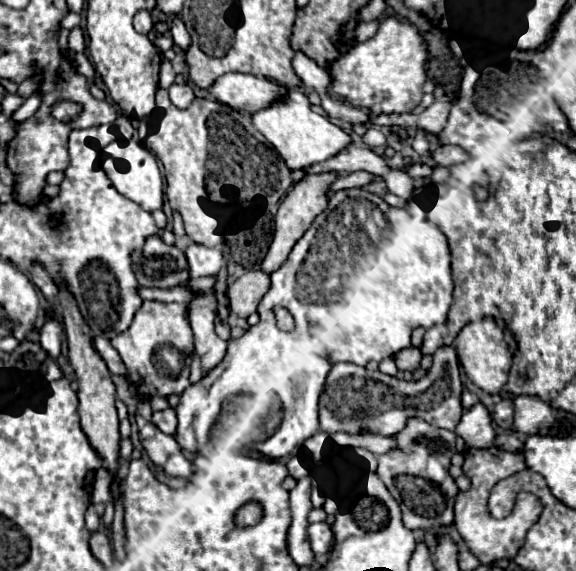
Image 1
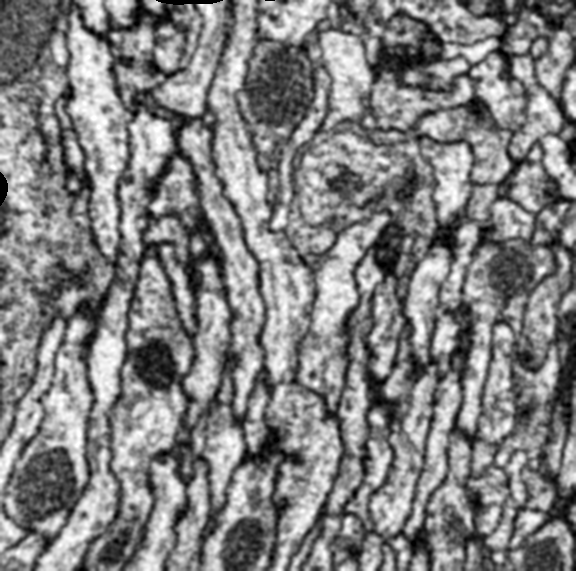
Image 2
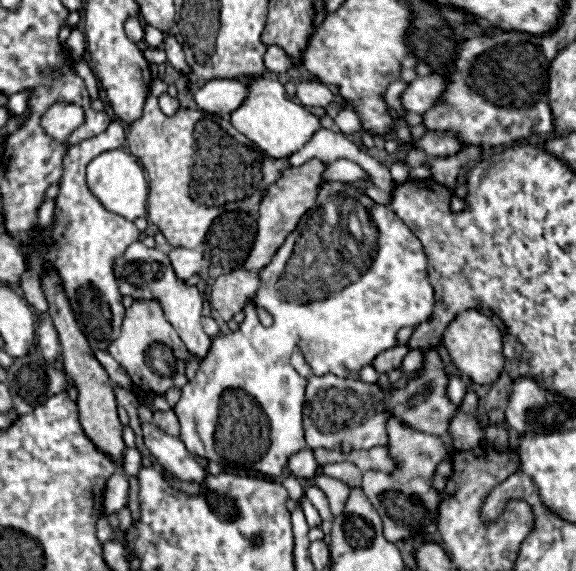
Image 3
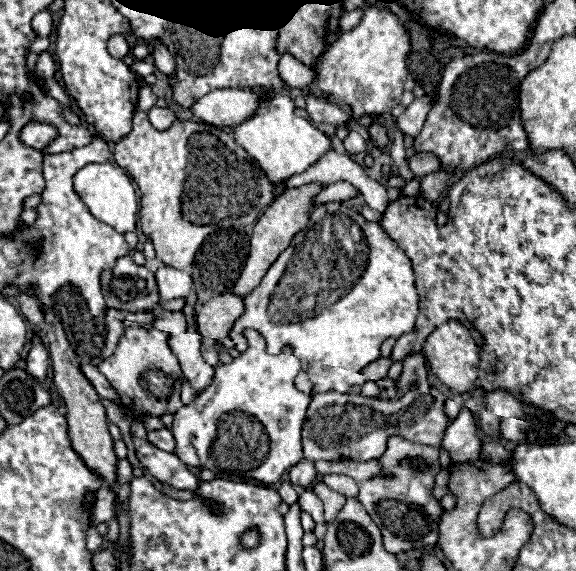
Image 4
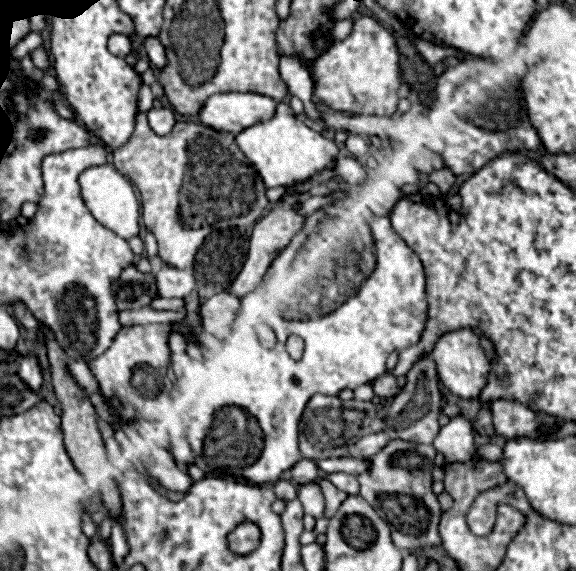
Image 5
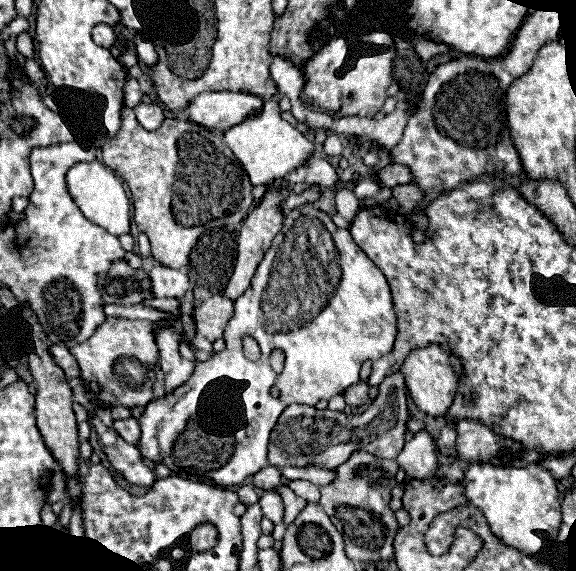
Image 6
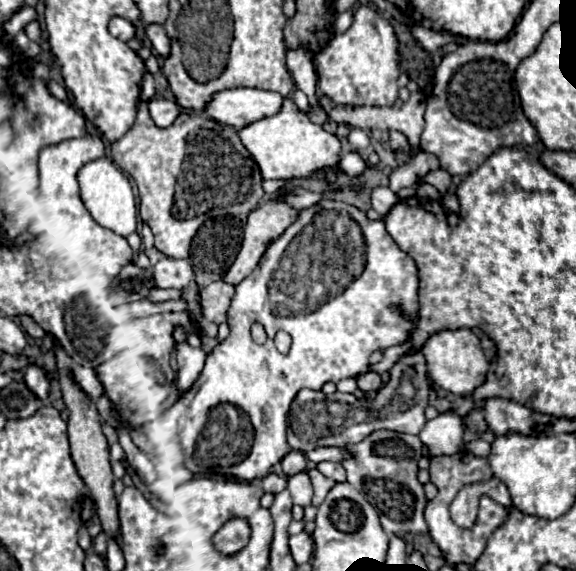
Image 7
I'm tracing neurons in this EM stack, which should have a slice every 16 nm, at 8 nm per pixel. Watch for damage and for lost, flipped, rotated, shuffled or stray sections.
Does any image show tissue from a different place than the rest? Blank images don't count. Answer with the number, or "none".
2

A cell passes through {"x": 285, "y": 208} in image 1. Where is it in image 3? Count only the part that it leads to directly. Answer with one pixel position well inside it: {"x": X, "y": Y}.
{"x": 294, "y": 194}

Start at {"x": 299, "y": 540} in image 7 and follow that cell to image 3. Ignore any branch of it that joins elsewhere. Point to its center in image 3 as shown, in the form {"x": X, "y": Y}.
{"x": 319, "y": 552}

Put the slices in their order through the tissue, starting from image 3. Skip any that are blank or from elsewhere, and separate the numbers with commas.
3, 4, 1, 6, 5, 7

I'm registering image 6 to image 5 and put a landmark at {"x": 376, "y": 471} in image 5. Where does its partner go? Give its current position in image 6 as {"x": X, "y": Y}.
{"x": 337, "y": 481}

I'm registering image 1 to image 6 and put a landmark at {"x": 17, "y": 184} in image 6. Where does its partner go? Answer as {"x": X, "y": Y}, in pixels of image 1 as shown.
{"x": 53, "y": 161}

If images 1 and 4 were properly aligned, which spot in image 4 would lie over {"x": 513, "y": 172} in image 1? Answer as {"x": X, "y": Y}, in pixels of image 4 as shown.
{"x": 470, "y": 196}

